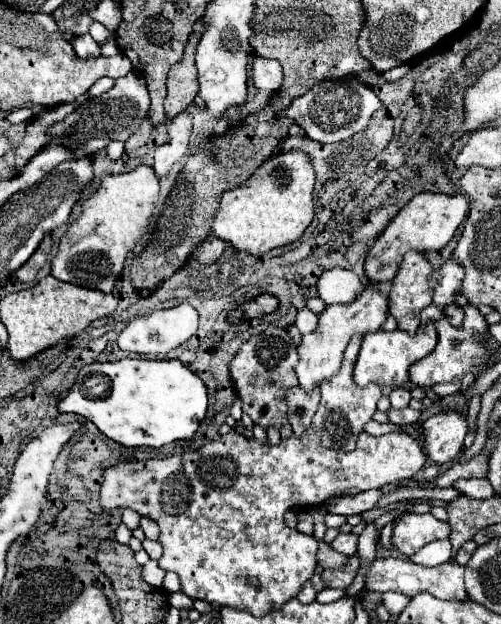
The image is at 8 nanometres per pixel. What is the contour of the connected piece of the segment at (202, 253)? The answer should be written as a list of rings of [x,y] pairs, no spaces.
[[[210,235],[210,237],[208,237],[208,239],[194,251],[194,257],[196,257],[200,263],[210,265],[210,263],[214,263],[214,261],[222,255],[224,247],[226,247],[226,243],[224,243],[222,239]]]

